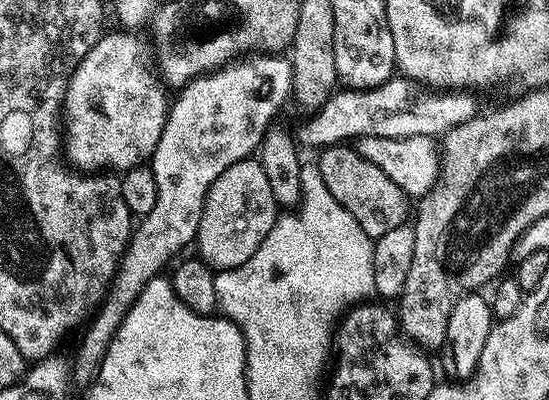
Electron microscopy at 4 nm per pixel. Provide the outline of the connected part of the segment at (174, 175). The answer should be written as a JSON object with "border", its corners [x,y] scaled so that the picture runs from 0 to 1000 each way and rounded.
{"border":[[[488,130],[446,138],[346,200],[311,253],[291,355],[284,355],[281,388],[270,403],[270,418],[284,435],[284,518],[277,535],[257,543],[237,583],[237,608],[197,720],[200,753],[158,825],[142,870],[142,893],[133,893],[137,953],[169,953],[211,825],[219,825],[219,805],[226,805],[262,715],[297,678],[295,668],[315,645],[317,630],[355,608],[364,535],[386,455],[393,455],[415,415],[472,378],[492,305],[532,240],[532,158],[510,140],[515,138]]]}

